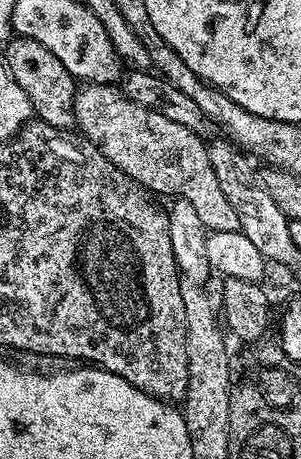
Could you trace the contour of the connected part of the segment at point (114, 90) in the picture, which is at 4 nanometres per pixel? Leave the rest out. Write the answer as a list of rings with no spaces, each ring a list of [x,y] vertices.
[[[89,82],[80,85],[75,95],[75,126],[92,142],[90,145],[98,153],[104,154],[111,161],[116,170],[138,182],[144,190],[152,195],[171,194],[170,196],[189,200],[189,204],[193,204],[198,218],[201,219],[201,224],[207,227],[208,231],[233,232],[239,229],[239,214],[233,204],[225,200],[225,192],[221,192],[221,184],[217,182],[213,164],[209,164],[208,143],[200,135],[185,128],[185,124],[177,124],[161,112],[153,112],[129,100],[118,85]]]

